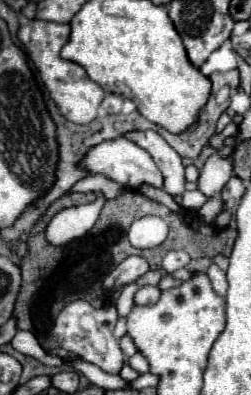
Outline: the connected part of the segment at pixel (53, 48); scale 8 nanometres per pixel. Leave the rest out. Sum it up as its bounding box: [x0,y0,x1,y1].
[17,20,105,124]

